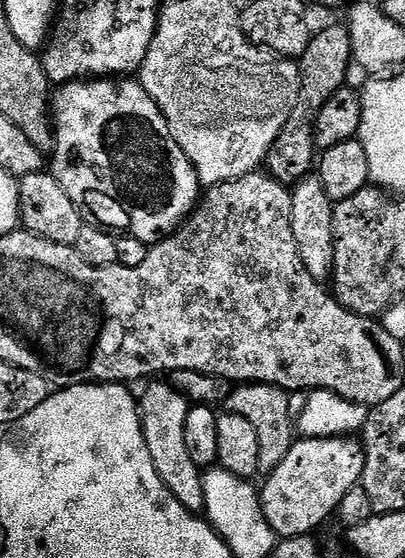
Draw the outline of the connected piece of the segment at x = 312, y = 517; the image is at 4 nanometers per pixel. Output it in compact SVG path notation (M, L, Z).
M351 436L332 438L310 438L293 440L290 451L273 473L263 479L264 486L259 486L260 506L266 515L266 523L275 531L277 538L306 537L315 534L316 528L329 516L335 514L342 503L346 491L361 484L364 475L364 446Z

